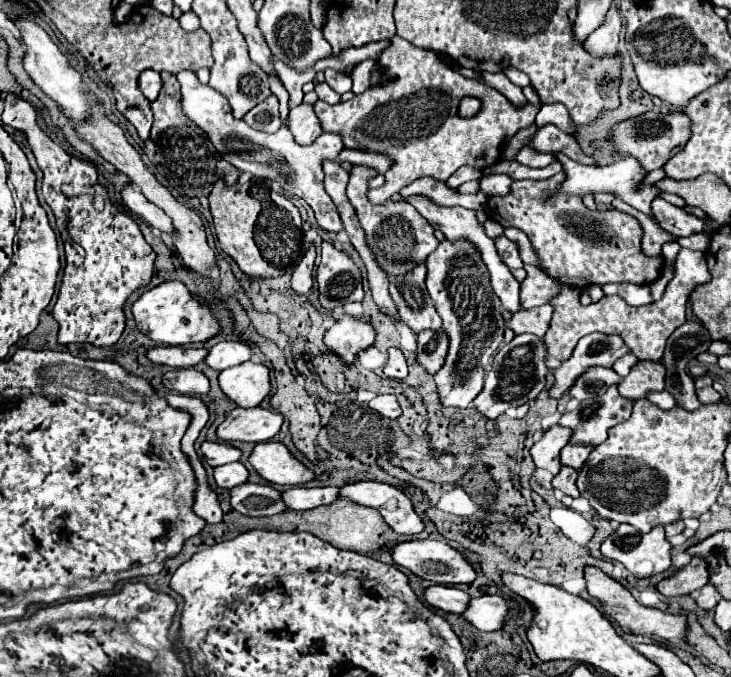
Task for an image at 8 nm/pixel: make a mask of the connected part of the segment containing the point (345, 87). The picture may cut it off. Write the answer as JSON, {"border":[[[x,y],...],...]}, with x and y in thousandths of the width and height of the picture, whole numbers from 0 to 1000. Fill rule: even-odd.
{"border":[[[446,103],[443,109],[446,109],[449,127],[451,127],[457,136],[468,140],[482,130],[482,115],[476,115],[473,109],[468,109],[468,106],[462,106],[462,103]]]}

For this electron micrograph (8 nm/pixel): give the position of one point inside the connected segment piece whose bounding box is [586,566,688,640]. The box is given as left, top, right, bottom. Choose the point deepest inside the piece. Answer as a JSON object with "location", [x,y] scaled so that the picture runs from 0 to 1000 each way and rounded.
{"location":[848,894]}

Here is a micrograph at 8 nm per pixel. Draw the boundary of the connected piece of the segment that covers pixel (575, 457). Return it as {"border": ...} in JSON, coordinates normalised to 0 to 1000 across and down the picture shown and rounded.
{"border":[[[774,656],[769,662],[769,685],[772,688],[782,688],[788,694],[796,691],[796,685],[802,682],[802,677],[807,674],[813,659],[804,659],[804,656]]]}

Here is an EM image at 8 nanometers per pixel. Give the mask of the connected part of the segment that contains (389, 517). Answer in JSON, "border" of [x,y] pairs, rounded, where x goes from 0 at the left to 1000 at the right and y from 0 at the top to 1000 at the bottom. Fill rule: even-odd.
{"border":[[[484,712],[465,724],[465,736],[514,750],[542,789],[569,792],[583,780],[580,768],[569,759],[564,739],[550,721],[525,712]]]}

